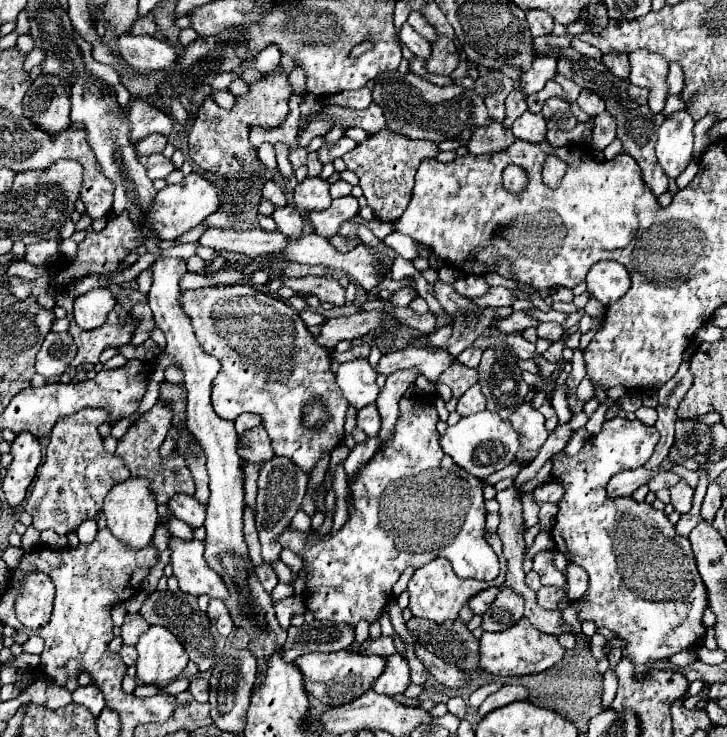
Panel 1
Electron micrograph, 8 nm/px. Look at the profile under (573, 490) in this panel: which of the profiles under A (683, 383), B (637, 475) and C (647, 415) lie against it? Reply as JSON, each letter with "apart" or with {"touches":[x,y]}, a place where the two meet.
{"A":{"touches":[655,444]},"B":{"touches":[615,497]},"C":{"touches":[644,423]}}

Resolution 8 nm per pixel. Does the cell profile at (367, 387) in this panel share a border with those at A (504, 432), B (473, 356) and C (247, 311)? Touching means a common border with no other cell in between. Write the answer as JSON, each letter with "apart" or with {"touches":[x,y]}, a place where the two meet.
{"A":"apart","B":"apart","C":{"touches":[340,389]}}

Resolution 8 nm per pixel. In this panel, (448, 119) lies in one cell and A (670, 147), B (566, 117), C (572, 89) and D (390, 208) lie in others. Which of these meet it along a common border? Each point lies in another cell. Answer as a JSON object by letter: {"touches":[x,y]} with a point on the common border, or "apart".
{"A":"apart","B":"apart","C":"apart","D":{"touches":[409,136]}}

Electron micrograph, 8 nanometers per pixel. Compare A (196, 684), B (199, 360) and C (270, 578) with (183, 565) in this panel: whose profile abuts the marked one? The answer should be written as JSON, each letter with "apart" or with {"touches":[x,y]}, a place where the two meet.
{"A":"apart","B":{"touches":[215,572]},"C":"apart"}

